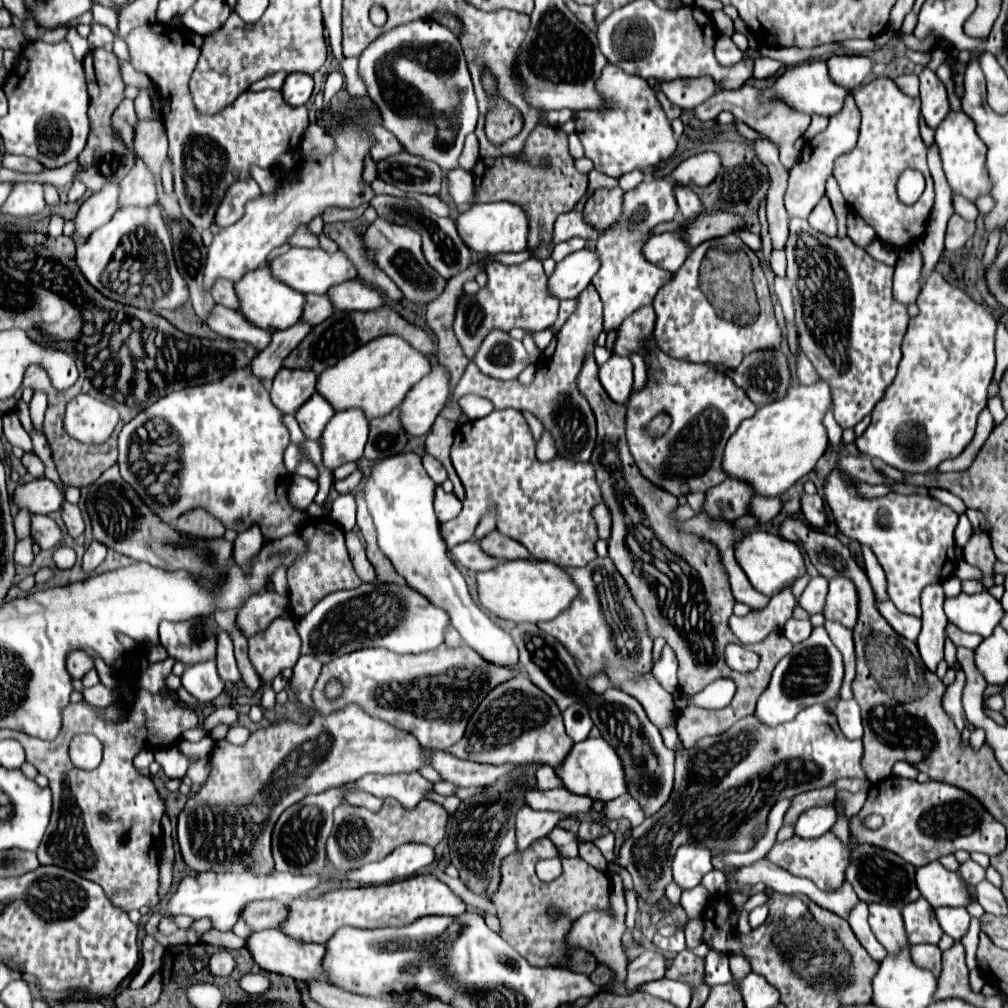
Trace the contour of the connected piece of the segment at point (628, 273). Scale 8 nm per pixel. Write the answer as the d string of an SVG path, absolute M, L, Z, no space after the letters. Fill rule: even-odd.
M646 179L636 189L624 193L622 219L604 229L596 241L596 255L600 269L592 279L592 285L604 303L604 331L616 331L622 321L644 305L652 305L656 293L672 281L672 273L652 265L644 257L644 245L650 239L650 231L658 223L668 223L676 217L678 207L674 199L674 187L666 179Z

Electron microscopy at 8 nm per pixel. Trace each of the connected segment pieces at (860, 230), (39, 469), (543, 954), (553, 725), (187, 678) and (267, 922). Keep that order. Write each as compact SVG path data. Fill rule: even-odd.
M854 211L848 213L846 233L848 233L848 237L850 237L858 247L866 247L866 245L876 237L876 233L864 223L862 217L858 217Z
M26 453L26 455L22 457L22 463L24 463L24 467L28 469L28 473L34 475L36 479L42 479L42 477L44 477L44 463L42 463L34 453Z
M542 837L536 843L532 843L532 847L528 847L528 851L522 853L514 853L508 859L504 859L502 863L502 881L498 891L494 893L494 907L496 907L496 915L500 921L500 937L510 943L520 955L524 955L528 959L528 963L538 965L538 967L546 967L546 965L564 965L572 971L582 971L586 975L590 975L596 967L596 957L592 957L588 951L574 951L572 957L566 957L566 943L564 943L564 935L568 931L568 927L572 927L572 923L588 913L588 911L596 911L596 909L608 909L608 875L596 871L594 867L590 867L588 863L584 863L584 859L576 857L576 859L566 859L562 857L562 875L558 879L554 879L552 883L544 883L536 877L534 865L540 859L550 859L550 857L560 857L556 845L548 839ZM554 905L560 907L562 915L556 921L550 921L546 917L546 909Z
M516 675L490 691L484 701L478 705L474 715L468 721L466 735L460 743L450 747L460 759L472 759L476 763L548 763L556 767L564 761L574 741L566 735L560 709L544 691L540 691L528 675Z
M214 661L186 667L182 675L182 685L200 703L214 701L224 689L224 681L218 677Z
M262 899L262 901L250 901L244 905L240 919L252 929L252 931L262 931L262 929L272 929L280 927L282 919L286 919L286 905L274 899Z

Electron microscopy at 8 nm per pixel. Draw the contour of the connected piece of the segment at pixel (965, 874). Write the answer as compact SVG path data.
M972 859L966 861L966 863L962 863L960 869L958 869L958 873L960 873L960 877L962 877L968 885L972 885L972 887L974 887L976 883L980 883L982 879L986 879L986 869L980 867L978 863L974 863Z

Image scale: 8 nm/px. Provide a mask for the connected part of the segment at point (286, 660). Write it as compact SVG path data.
M290 617L276 619L276 623L272 623L272 627L268 627L268 631L250 637L248 639L248 657L264 683L270 683L284 667L294 667L296 659L300 657L300 637L296 635L294 621Z

